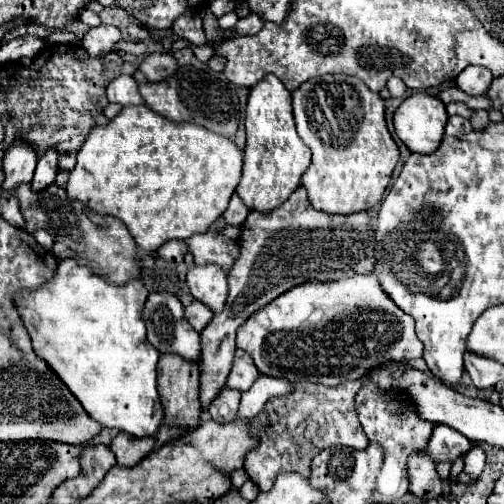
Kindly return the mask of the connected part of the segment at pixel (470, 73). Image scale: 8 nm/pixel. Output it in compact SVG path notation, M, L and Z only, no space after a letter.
M471 65L465 67L457 77L455 77L455 85L465 91L467 95L485 95L487 87L491 85L493 75L489 69L479 67L479 65Z

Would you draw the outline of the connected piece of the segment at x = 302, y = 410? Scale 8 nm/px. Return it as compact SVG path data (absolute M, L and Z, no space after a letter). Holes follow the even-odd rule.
M345 381L337 387L293 385L289 395L273 397L265 403L265 409L251 421L249 431L255 439L259 439L259 449L245 455L245 471L259 491L269 491L277 475L287 471L309 477L309 463L321 449L335 445L347 445L353 449L367 447L367 437L355 411L355 395L359 389L361 381ZM251 453L257 453L259 457L251 457Z

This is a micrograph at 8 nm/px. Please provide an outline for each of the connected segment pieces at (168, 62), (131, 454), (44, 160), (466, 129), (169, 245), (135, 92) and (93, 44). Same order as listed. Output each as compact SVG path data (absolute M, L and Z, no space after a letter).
M151 53L149 57L145 57L139 69L147 77L147 81L157 83L157 81L165 81L167 77L171 77L179 69L179 65L169 53Z
M119 433L113 443L111 451L117 457L117 463L123 467L137 465L143 457L147 457L155 449L155 437L133 437L129 433Z
M49 149L39 161L37 161L37 169L35 169L35 175L33 175L33 181L31 181L31 187L33 191L41 191L45 187L49 187L55 177L57 177L57 151L55 149Z
M457 115L449 117L449 121L447 121L447 135L461 139L461 137L465 137L471 131L473 131L473 127L471 127L469 119L463 119L463 117L457 117Z
M167 241L167 243L157 251L157 255L159 255L161 259L177 265L177 263L183 261L183 257L185 257L187 251L189 251L189 249L187 249L187 243L185 243L185 241Z
M121 75L121 77L113 79L107 85L107 99L109 99L109 103L119 103L119 105L141 105L141 103L145 103L141 93L139 93L139 85L131 75Z
M99 25L91 27L83 39L81 47L91 55L91 57L101 57L109 51L115 51L115 43L121 41L121 31L113 25Z

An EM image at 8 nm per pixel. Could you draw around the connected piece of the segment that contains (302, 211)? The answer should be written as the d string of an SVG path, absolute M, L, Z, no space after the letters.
M303 185L291 197L269 213L251 211L241 227L241 257L229 271L229 295L225 309L213 315L201 333L203 371L201 405L203 409L225 387L235 353L235 331L261 307L281 293L309 281L337 281L353 273L373 271L373 227L367 211L353 215L329 215L313 209Z

